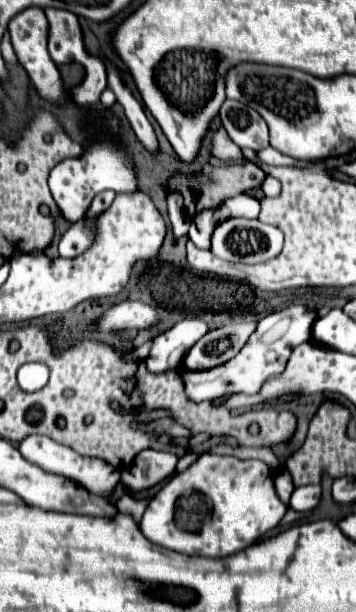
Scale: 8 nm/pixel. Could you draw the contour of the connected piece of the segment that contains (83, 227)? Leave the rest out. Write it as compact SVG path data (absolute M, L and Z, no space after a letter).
M79 220L75 224L71 224L71 228L63 234L61 242L59 242L59 256L63 258L75 258L79 254L83 254L95 240L93 230L89 228L89 224L85 220Z

